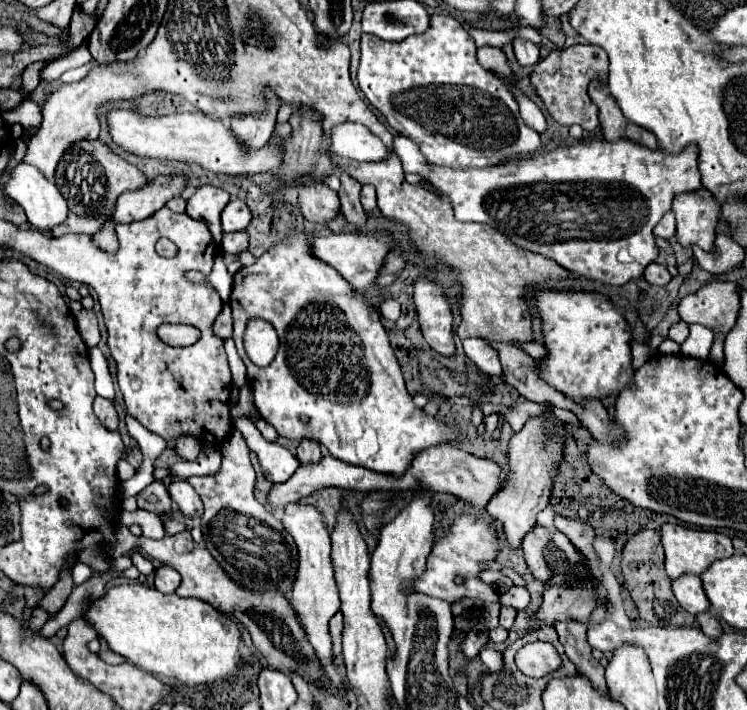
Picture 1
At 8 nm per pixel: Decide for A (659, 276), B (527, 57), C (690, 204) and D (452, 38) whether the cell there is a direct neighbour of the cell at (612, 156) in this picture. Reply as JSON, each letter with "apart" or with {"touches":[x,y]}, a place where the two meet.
{"A":{"touches":[647,266]},"B":"apart","C":{"touches":[682,193]},"D":{"touches":[462,168]}}

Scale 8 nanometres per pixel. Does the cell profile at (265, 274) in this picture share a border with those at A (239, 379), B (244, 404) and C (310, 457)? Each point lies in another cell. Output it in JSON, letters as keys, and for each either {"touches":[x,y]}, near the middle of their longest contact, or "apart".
{"A":{"touches":[240,358]},"B":{"touches":[251,395]},"C":{"touches":[312,440]}}

